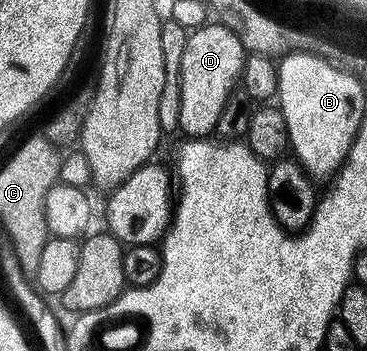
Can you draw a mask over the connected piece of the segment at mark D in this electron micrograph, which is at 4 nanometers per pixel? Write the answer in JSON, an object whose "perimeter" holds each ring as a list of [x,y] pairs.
{"perimeter":[[[212,20],[191,31],[186,40],[180,69],[179,129],[192,138],[211,135],[227,102],[241,85],[246,51],[242,40],[230,28]]]}

